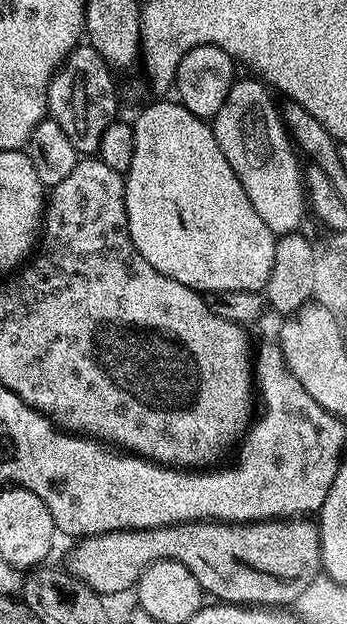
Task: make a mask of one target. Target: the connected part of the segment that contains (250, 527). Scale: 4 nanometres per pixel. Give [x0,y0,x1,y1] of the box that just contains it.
[65,518,320,606]

